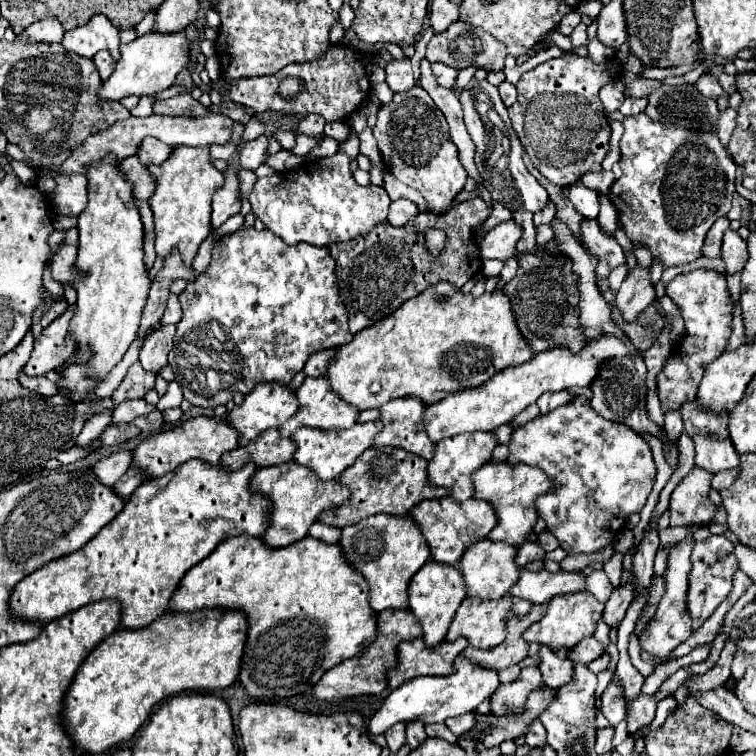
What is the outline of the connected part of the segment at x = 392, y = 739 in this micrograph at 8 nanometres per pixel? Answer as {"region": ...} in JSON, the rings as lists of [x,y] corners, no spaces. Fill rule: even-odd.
{"region":[[[398,722],[398,724],[394,724],[394,726],[384,734],[390,752],[398,752],[400,746],[406,742],[406,738],[404,738],[404,728],[406,728],[406,724]]]}

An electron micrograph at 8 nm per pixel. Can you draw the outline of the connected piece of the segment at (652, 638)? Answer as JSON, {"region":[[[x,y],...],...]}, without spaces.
{"region":[[[690,532],[690,536],[686,536],[686,540],[682,540],[680,544],[676,544],[670,554],[668,554],[668,568],[666,568],[666,574],[664,574],[664,584],[666,584],[666,590],[664,590],[664,596],[656,608],[656,614],[654,618],[648,622],[648,626],[644,628],[644,632],[640,634],[640,648],[644,652],[648,652],[650,656],[656,656],[660,660],[668,660],[672,650],[686,642],[690,636],[692,636],[692,624],[690,624],[690,610],[686,608],[686,592],[688,592],[688,578],[690,578],[690,568],[692,568],[692,548],[696,544],[694,532]]]}

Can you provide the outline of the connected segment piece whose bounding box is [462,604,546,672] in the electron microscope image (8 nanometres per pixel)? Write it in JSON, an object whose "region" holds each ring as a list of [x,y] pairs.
{"region":[[[536,604],[536,608],[532,608],[528,616],[512,618],[506,622],[506,640],[502,644],[498,644],[496,648],[490,648],[490,650],[480,650],[480,648],[468,646],[462,652],[462,656],[474,664],[480,664],[482,668],[496,670],[496,672],[518,664],[520,660],[524,660],[528,656],[528,644],[522,640],[522,634],[526,632],[526,628],[530,624],[540,620],[544,612],[546,612],[546,604]]]}

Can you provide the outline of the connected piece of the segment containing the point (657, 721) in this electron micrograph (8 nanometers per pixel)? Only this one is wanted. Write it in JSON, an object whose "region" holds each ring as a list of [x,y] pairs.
{"region":[[[669,696],[664,700],[660,701],[657,705],[655,718],[652,723],[641,728],[644,735],[659,728],[666,720],[666,718],[676,710],[677,702],[674,697]]]}

